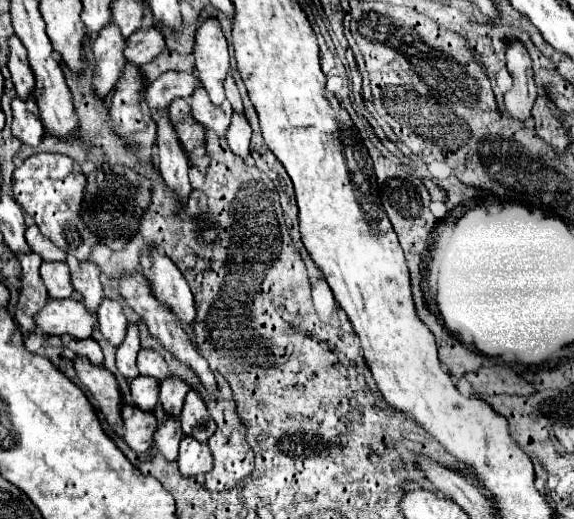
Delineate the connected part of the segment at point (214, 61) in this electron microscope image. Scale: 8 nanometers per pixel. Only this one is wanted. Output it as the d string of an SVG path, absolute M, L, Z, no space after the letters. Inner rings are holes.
M210 18L196 30L194 58L196 58L198 80L202 82L202 88L208 92L210 100L218 106L228 98L232 108L244 114L238 88L232 76L228 76L230 74L230 52L228 52L228 42L220 30L218 20ZM224 88L226 88L226 96L224 96Z

